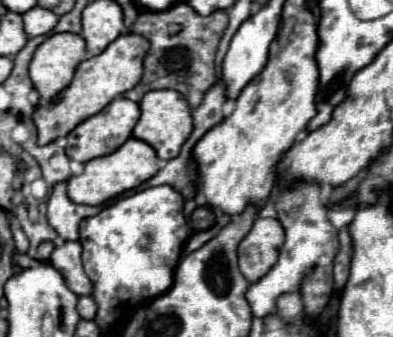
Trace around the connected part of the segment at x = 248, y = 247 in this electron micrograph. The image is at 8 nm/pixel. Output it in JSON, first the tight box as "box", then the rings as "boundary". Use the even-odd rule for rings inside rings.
{"box":[239,218,285,282],"boundary":[[[257,218],[239,244],[239,270],[249,282],[261,280],[277,262],[285,230],[277,218]]]}

